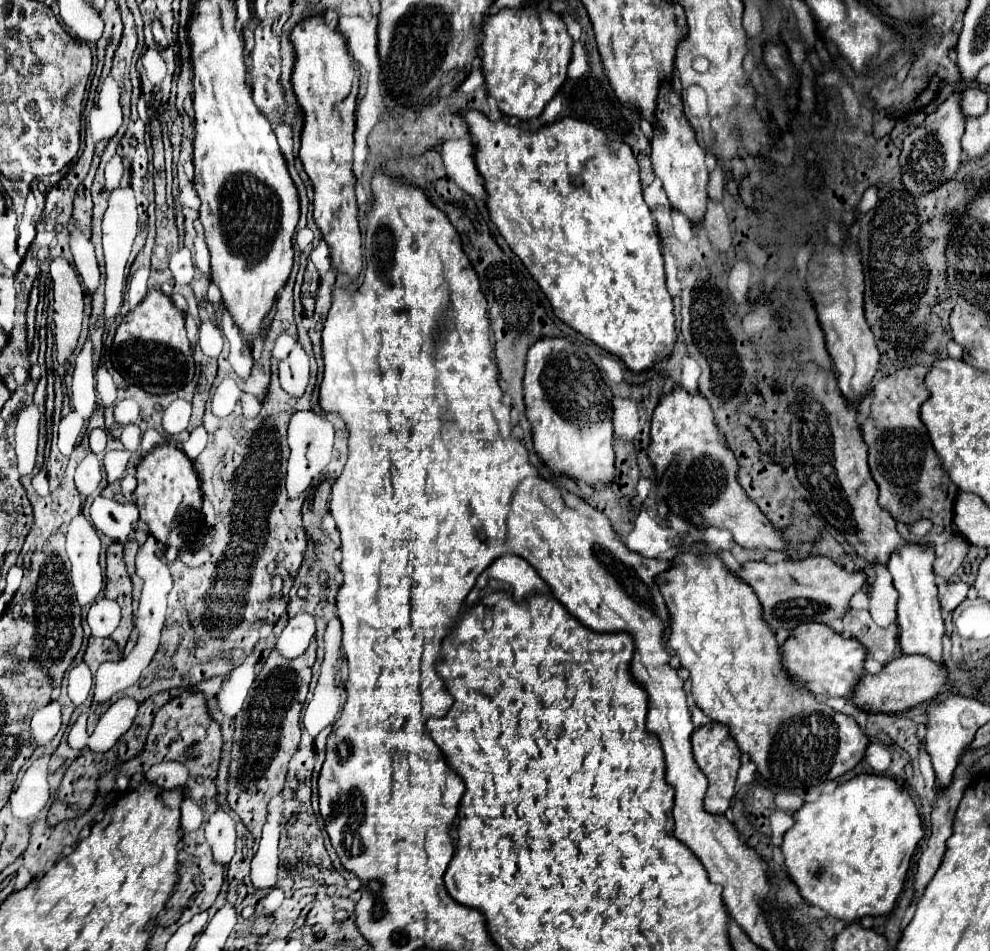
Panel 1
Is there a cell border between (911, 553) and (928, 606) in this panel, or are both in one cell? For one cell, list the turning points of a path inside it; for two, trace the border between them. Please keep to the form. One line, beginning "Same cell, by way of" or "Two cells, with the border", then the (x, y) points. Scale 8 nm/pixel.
Same cell, by way of (923, 580)

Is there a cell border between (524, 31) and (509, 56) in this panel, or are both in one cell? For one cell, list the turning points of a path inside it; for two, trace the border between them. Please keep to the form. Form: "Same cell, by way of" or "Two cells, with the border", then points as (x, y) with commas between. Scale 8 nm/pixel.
Same cell, by way of (506, 51)

